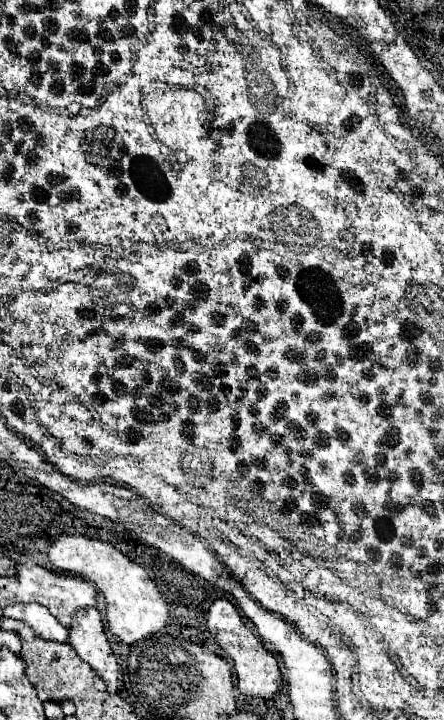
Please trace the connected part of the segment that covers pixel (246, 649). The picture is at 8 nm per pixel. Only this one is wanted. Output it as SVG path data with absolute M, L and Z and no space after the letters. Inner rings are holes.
M215 599L207 611L207 627L219 647L233 659L233 667L237 671L237 687L241 693L251 697L273 697L281 689L281 671L277 659L263 647L263 643L255 637L255 633L245 627L237 607L227 599Z

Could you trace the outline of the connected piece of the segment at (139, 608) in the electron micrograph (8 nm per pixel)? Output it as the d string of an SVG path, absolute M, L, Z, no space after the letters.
M61 535L55 543L59 543L59 547L53 547L53 565L63 573L71 573L73 577L81 577L95 585L105 599L109 631L123 643L135 645L139 641L147 641L169 627L169 605L141 565L127 559L113 545L83 535Z

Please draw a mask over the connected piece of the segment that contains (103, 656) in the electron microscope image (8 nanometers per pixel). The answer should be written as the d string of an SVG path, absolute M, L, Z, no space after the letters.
M81 609L75 613L69 629L69 645L105 681L107 691L117 693L119 665L105 635L99 609Z

